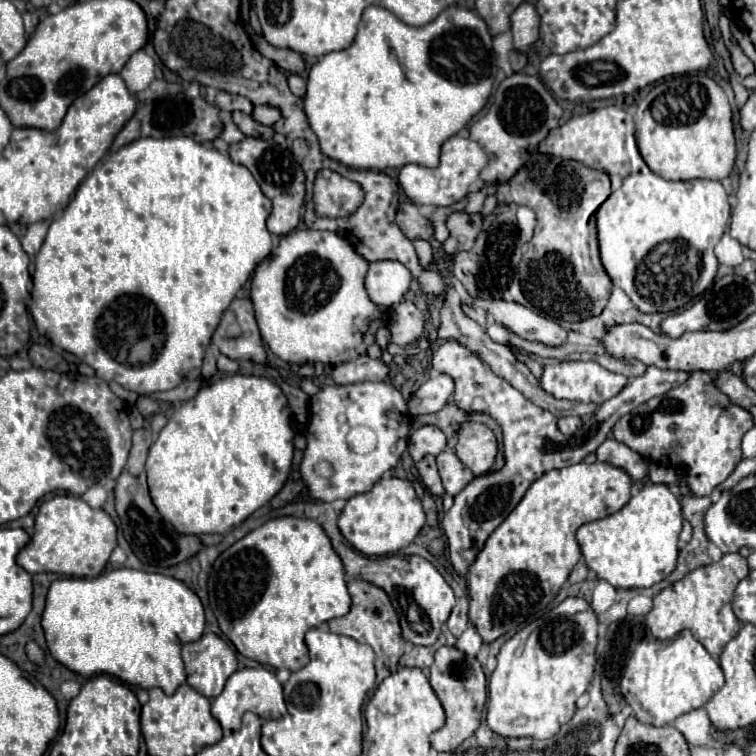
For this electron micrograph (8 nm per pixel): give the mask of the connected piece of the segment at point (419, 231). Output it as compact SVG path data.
M416 204L398 206L396 224L402 228L402 232L404 232L404 236L408 240L416 240L416 238L426 240L426 242L434 240L434 226L432 226L432 222L428 218L420 216Z

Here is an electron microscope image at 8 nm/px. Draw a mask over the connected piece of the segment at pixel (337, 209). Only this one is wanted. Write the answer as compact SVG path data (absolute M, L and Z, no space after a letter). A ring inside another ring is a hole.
M318 170L314 180L314 212L316 216L324 218L340 218L350 216L362 204L364 192L360 184L332 172L332 170Z

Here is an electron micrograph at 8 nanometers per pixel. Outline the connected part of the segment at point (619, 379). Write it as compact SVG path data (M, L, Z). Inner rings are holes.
M558 362L558 364L546 364L538 382L544 388L544 392L556 398L566 398L566 400L584 402L584 404L588 402L602 404L604 400L610 400L612 396L616 396L624 388L624 384L628 384L628 378L616 372L608 372L596 362Z

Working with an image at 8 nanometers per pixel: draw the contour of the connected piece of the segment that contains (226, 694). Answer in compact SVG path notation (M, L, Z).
M264 666L236 670L228 678L228 684L224 686L222 694L212 700L212 716L220 722L226 734L240 730L240 720L244 712L256 712L256 716L260 716L262 720L274 720L287 713L287 706L282 696L282 684L276 680L274 670L268 670Z

